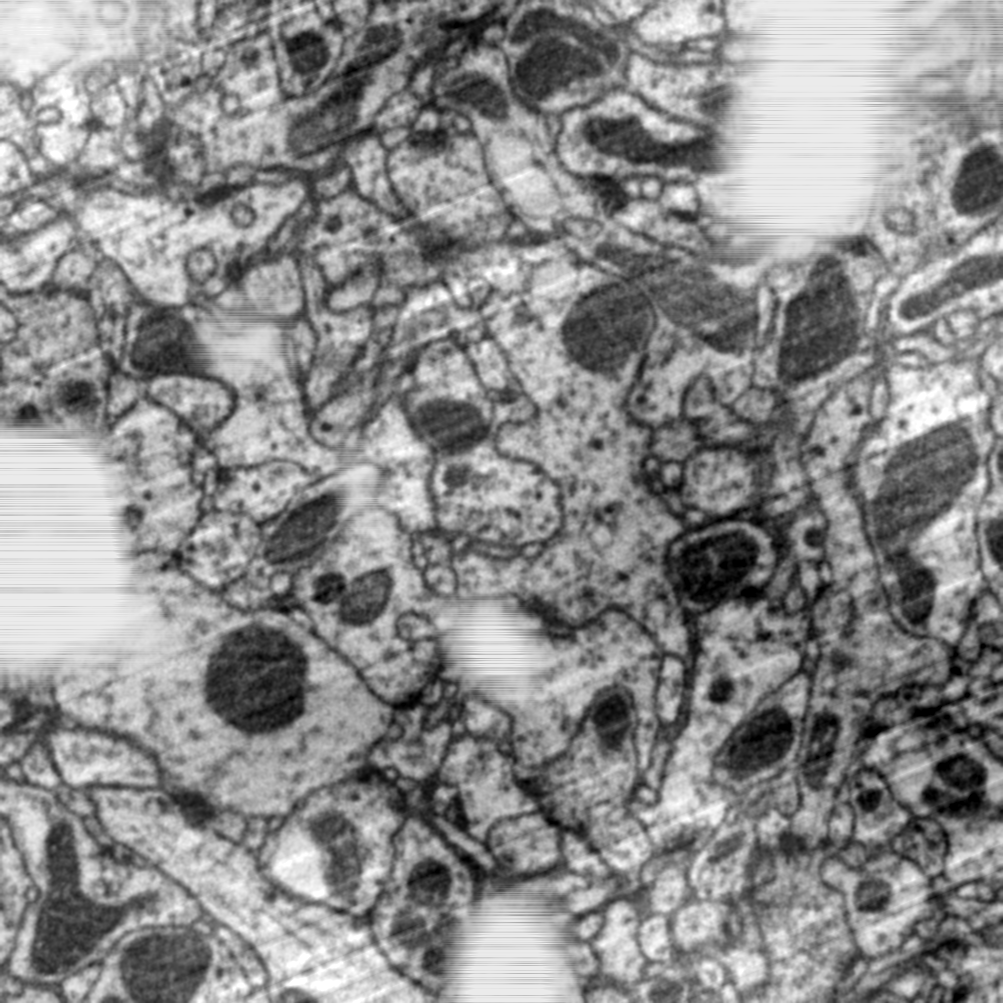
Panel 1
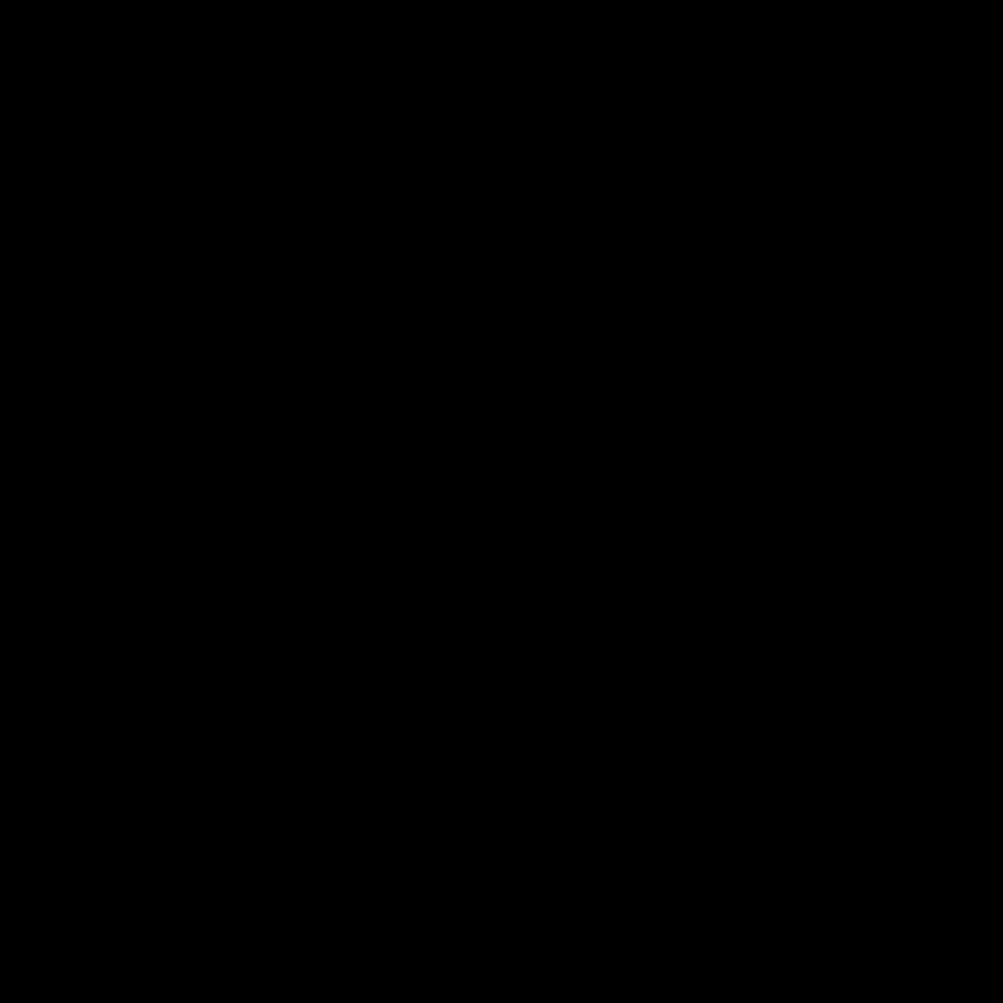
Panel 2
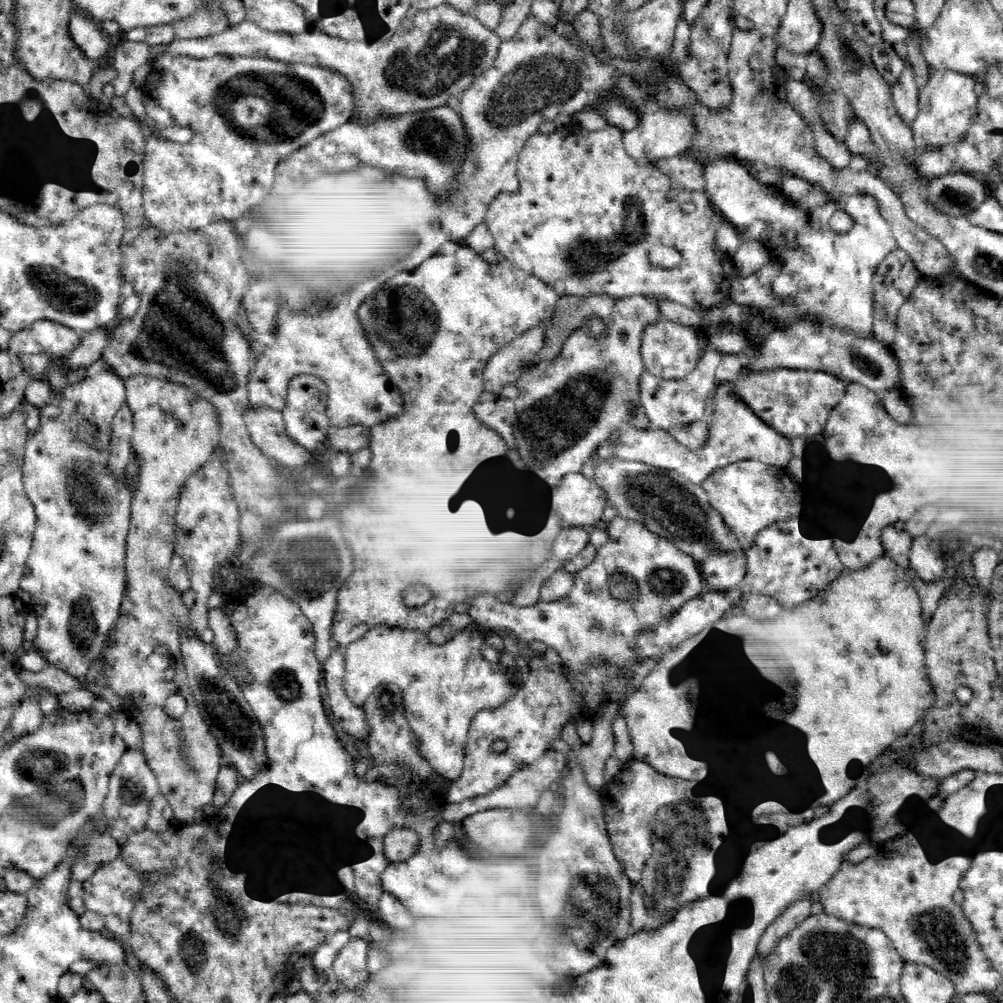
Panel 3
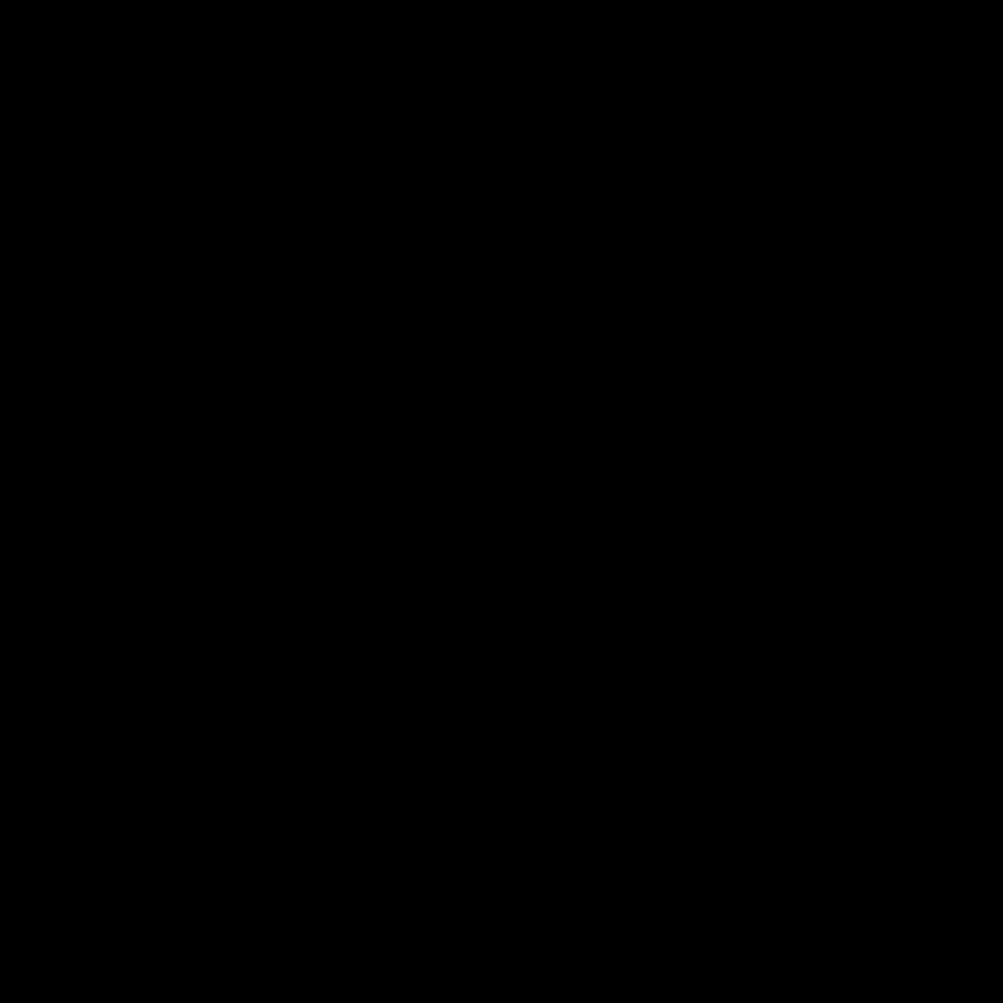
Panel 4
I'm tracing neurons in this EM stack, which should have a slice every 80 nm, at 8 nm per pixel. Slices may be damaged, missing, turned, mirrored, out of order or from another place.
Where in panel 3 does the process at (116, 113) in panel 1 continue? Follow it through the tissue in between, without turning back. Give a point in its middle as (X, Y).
(905, 93)

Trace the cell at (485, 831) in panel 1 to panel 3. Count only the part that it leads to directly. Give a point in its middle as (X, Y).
(521, 791)

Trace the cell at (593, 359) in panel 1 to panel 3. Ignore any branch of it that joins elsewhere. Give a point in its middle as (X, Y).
(434, 328)

